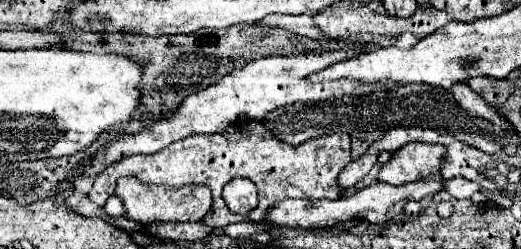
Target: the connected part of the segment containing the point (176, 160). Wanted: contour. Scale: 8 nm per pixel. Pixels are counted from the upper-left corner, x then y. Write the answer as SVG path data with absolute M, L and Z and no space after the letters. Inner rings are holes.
M242 119L228 127L230 131L216 133L216 135L190 135L166 149L158 151L156 155L134 155L126 157L114 165L110 165L104 173L98 175L96 183L88 193L88 198L96 203L105 203L109 193L114 193L116 183L120 177L134 177L146 185L166 185L166 187L186 187L186 185L206 185L212 191L214 203L210 213L204 217L204 225L208 227L226 227L230 223L238 223L244 219L262 221L268 209L284 199L330 199L336 201L346 193L336 179L340 171L352 161L350 151L350 135L322 135L316 139L308 139L302 145L290 145L270 137L264 125L258 121ZM234 177L248 177L258 187L258 207L250 215L236 215L232 213L224 199L222 187Z

